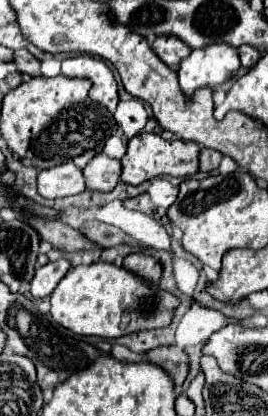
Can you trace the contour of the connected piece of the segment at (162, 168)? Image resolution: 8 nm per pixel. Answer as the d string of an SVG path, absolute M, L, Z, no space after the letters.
M139 133L133 139L129 139L129 149L127 155L121 159L123 165L123 173L121 173L121 181L129 183L129 185L141 185L143 181L149 181L153 177L191 177L197 173L197 169L201 169L203 173L211 173L213 169L219 167L221 163L221 153L213 151L213 149L205 149L201 147L201 155L199 155L199 145L197 143L189 143L189 141L165 141L161 135L157 133Z

